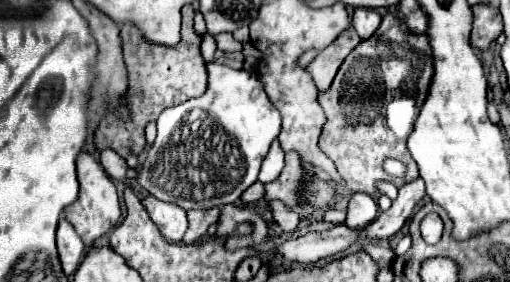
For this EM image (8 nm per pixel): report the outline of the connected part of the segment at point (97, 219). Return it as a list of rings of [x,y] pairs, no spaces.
[[[80,153],[76,159],[76,171],[78,171],[78,183],[80,183],[80,195],[78,199],[64,209],[64,217],[74,225],[82,241],[86,245],[92,245],[94,239],[102,237],[106,231],[110,231],[118,219],[120,219],[120,201],[116,187],[112,179],[106,175],[102,165],[90,155],[90,153]]]

